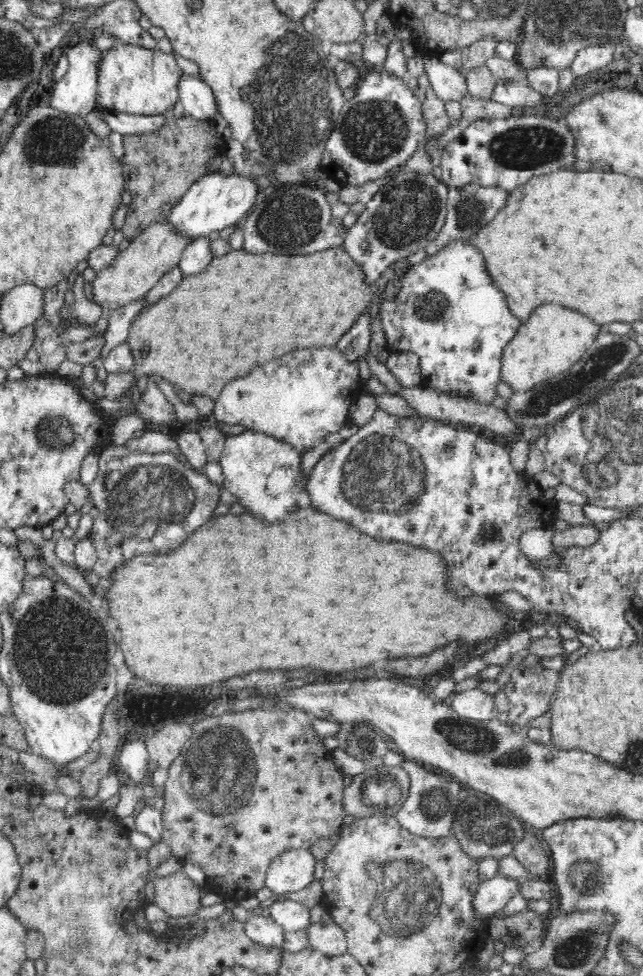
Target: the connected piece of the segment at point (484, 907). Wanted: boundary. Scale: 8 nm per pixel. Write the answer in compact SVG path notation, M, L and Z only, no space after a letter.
M496 874L478 885L472 899L472 911L477 918L487 920L500 913L516 894L517 884Z

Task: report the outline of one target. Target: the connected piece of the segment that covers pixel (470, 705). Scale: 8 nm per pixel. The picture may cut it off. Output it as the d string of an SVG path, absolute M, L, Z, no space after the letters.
M478 687L462 693L454 693L448 699L448 704L458 716L467 719L487 721L498 716L498 708L494 704L495 698L484 693Z

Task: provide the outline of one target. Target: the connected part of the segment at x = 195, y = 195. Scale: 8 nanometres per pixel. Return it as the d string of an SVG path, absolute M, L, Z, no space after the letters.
M214 172L202 176L190 190L182 196L181 202L168 217L178 231L191 237L208 237L211 232L224 228L239 227L240 222L247 218L248 212L254 208L258 196L258 180L246 174L222 174Z

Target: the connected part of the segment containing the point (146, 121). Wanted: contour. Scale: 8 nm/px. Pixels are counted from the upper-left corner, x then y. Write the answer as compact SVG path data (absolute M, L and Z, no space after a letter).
M116 112L116 114L106 114L106 121L110 124L112 132L119 132L121 135L137 135L156 132L164 128L168 117L165 113L150 116Z

